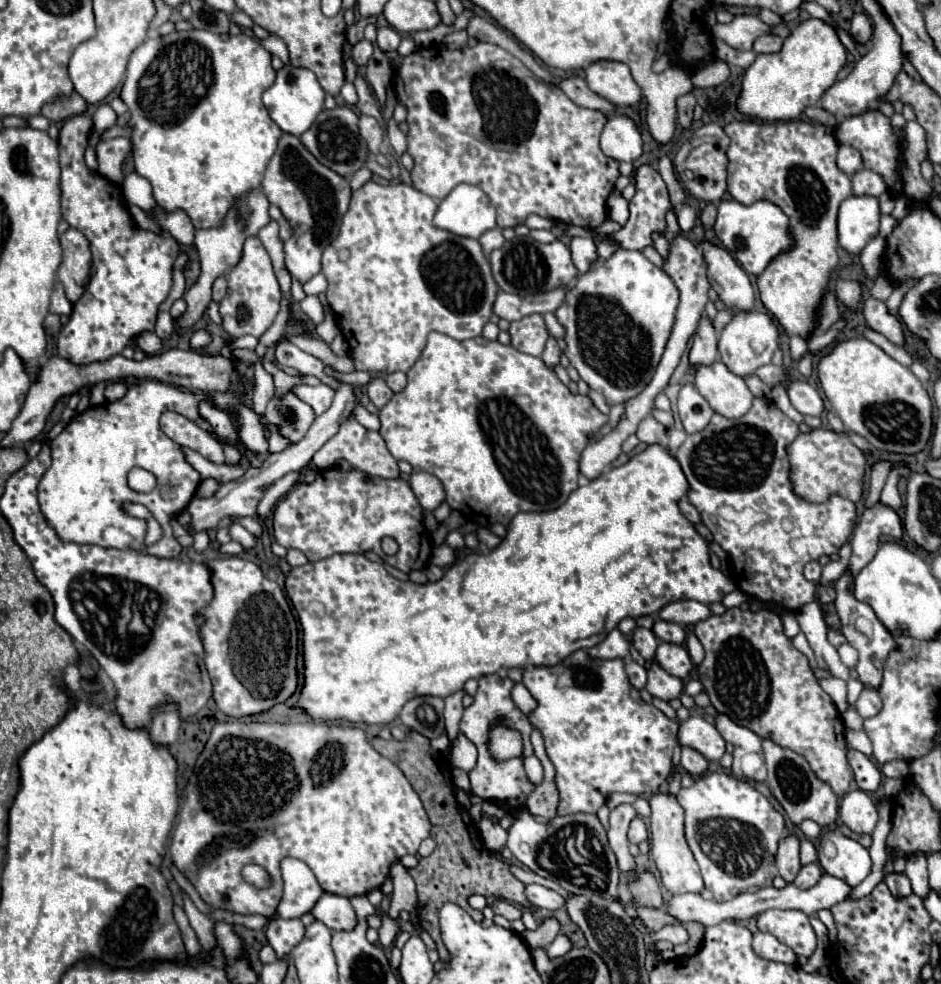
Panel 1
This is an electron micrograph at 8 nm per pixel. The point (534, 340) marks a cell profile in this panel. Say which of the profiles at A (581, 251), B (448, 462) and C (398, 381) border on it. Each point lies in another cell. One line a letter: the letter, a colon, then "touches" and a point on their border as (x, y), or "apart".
A: apart
B: touches (522, 351)
C: apart

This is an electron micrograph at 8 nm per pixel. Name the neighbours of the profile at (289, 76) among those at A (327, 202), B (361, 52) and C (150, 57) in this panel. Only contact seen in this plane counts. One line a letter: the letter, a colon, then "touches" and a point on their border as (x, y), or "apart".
A: touches (292, 134)
B: apart
C: touches (266, 108)

